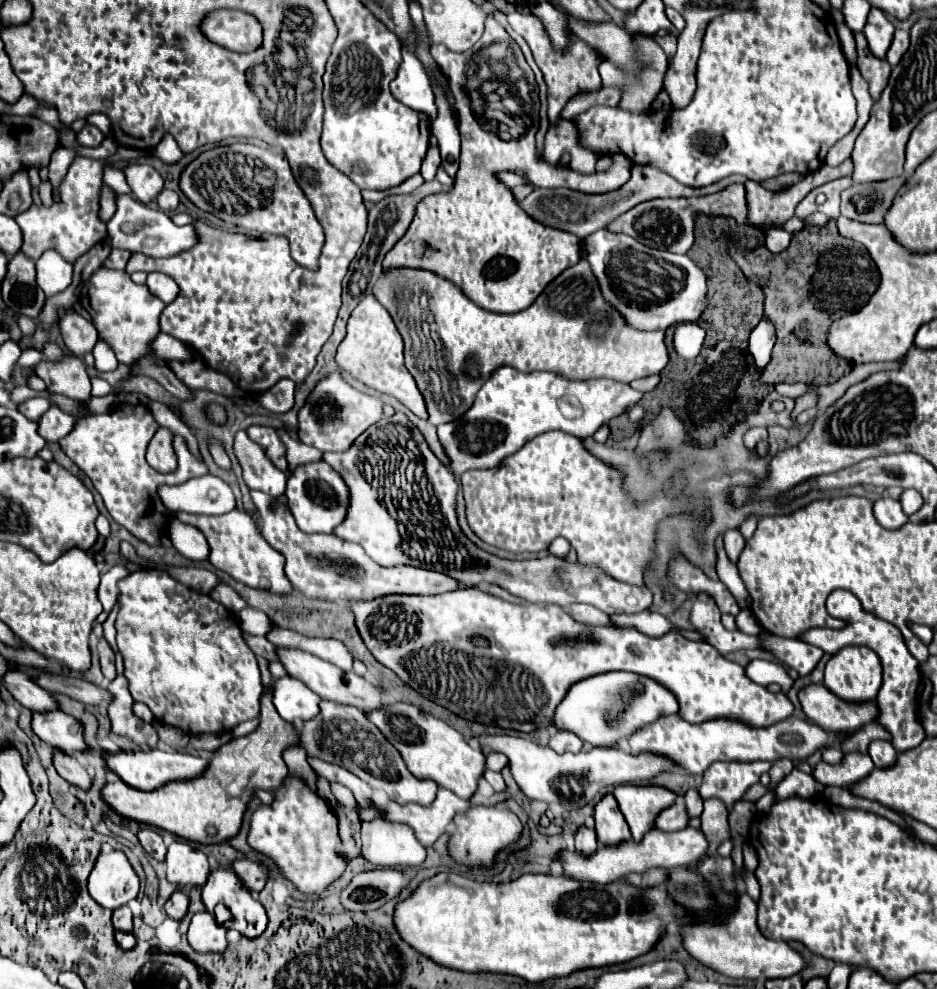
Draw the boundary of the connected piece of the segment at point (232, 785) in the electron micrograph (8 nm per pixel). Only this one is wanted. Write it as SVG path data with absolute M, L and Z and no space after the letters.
M272 692L262 694L260 704L260 724L256 732L220 746L200 776L182 782L174 780L150 792L134 790L116 778L114 782L104 784L102 800L126 820L168 830L190 842L220 844L230 840L240 830L242 814L254 790L276 790L284 782L288 776L288 766L282 754L286 748L298 742L296 728L276 714L276 708L272 706Z

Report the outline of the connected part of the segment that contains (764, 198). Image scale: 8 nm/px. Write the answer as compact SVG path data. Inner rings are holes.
M842 162L840 166L832 168L832 166L822 166L820 170L816 170L816 174L808 174L808 178L804 178L802 182L782 190L782 192L768 192L766 188L762 188L760 184L748 180L744 186L746 186L746 204L748 204L748 222L756 228L780 228L784 226L792 216L794 216L794 208L798 206L798 202L814 188L830 182L830 180L836 180L836 178L842 178L842 176L850 176L852 174L852 162Z

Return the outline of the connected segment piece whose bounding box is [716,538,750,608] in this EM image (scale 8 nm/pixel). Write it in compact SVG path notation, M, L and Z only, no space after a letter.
M722 538L716 540L716 552L718 552L718 564L716 564L716 570L718 570L718 576L720 580L728 586L728 590L738 598L740 606L742 608L748 608L750 606L750 598L748 598L748 592L738 576L738 570L736 570L736 564L732 564L722 548Z

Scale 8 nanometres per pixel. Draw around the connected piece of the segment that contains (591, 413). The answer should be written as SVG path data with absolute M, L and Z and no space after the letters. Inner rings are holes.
M512 368L496 370L478 390L472 408L458 420L438 426L438 440L450 460L452 474L474 468L496 468L524 442L548 430L562 430L586 440L600 426L638 404L642 394L622 382L568 382L556 374L520 374Z

